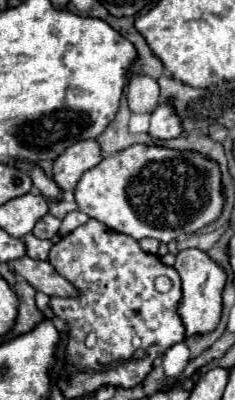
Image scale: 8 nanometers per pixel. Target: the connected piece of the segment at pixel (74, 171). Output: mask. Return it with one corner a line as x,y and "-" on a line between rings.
81,140
69,146
53,164
53,180
63,192
73,192
79,178
101,162
101,148
95,140

